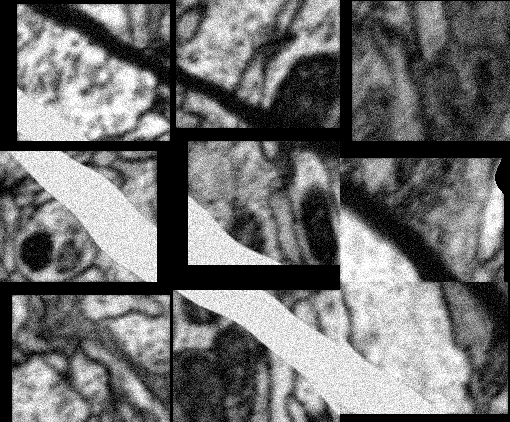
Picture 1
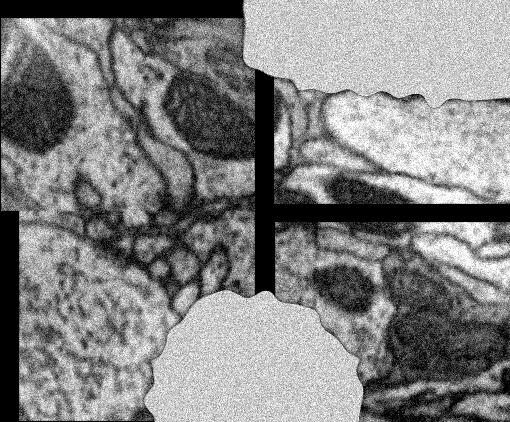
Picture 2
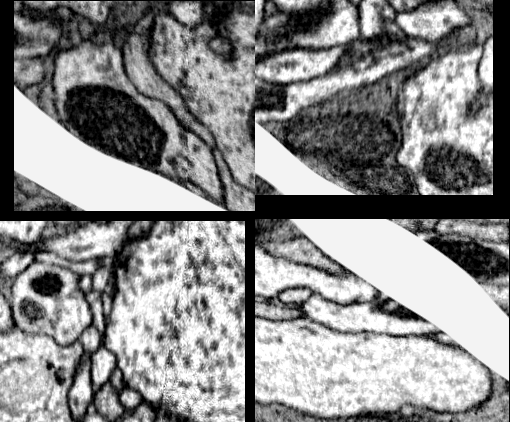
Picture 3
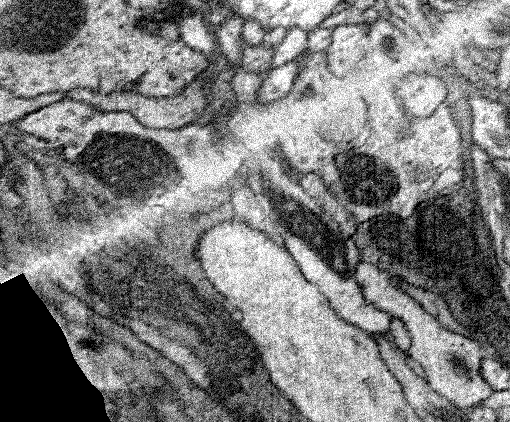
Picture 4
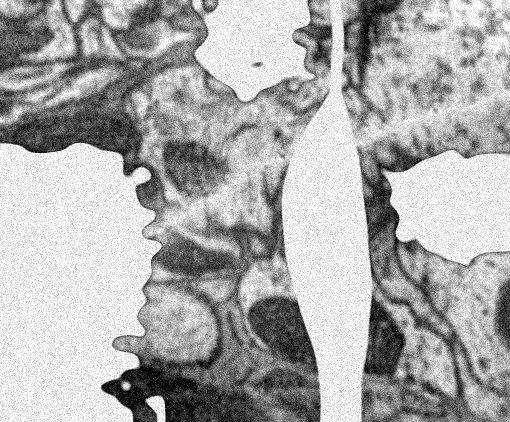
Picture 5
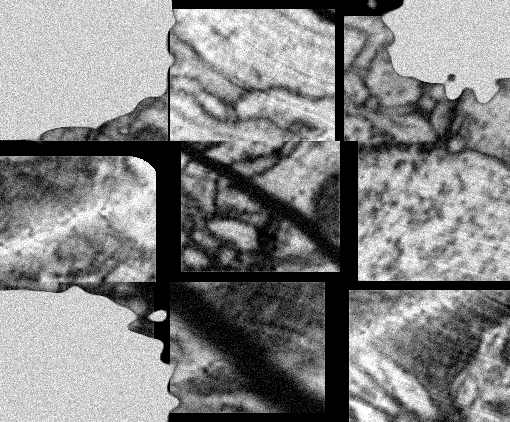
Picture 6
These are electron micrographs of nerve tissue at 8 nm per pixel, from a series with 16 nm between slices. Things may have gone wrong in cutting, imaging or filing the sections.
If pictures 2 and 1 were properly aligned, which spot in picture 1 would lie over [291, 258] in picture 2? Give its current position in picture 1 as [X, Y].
[248, 176]

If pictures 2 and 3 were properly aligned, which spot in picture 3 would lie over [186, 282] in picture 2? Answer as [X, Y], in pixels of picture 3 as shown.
[104, 382]

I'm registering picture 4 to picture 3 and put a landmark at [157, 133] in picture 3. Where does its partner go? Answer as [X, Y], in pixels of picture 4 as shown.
[105, 139]

